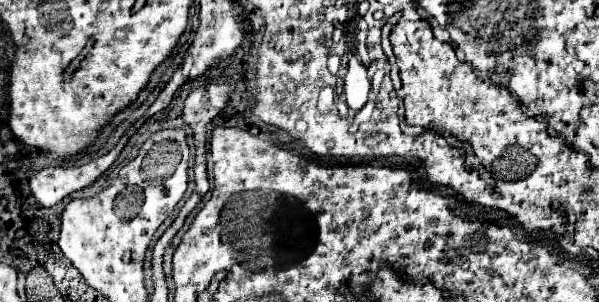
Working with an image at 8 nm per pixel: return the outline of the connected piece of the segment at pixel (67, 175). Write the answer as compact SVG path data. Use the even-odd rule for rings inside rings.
M114 145L114 151L108 151L106 155L84 165L40 169L28 179L30 191L42 207L54 207L66 195L94 183L114 163L114 159L120 155L120 149L120 145Z

